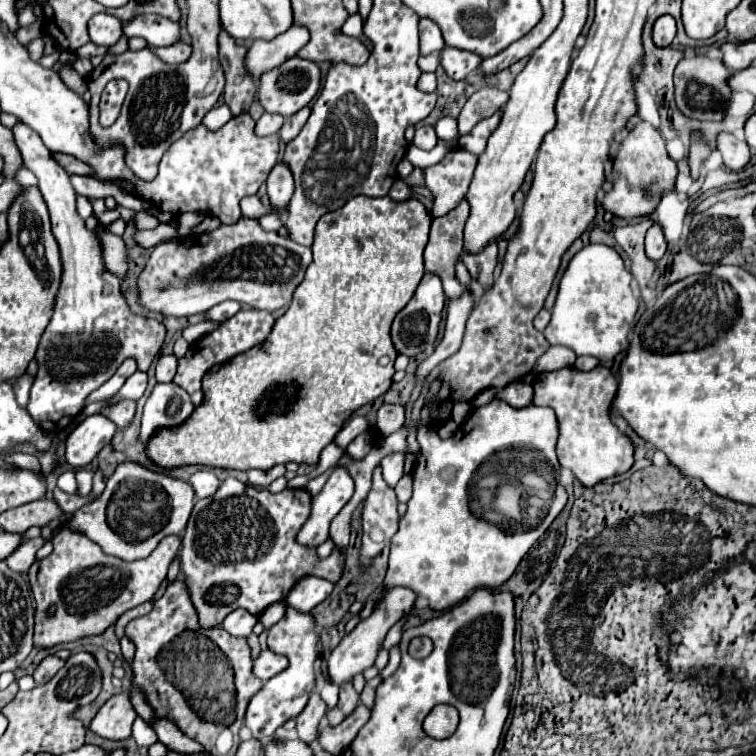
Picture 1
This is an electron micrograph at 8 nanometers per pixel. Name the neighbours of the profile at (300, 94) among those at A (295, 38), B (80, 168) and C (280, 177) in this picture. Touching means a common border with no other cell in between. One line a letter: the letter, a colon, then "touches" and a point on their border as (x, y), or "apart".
A: touches (276, 65)
B: apart
C: apart

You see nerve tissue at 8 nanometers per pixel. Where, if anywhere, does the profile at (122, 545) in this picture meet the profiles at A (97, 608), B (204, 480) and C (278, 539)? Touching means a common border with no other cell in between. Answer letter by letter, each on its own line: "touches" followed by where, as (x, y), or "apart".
A: touches (109, 554)
B: touches (193, 489)
C: touches (189, 518)

